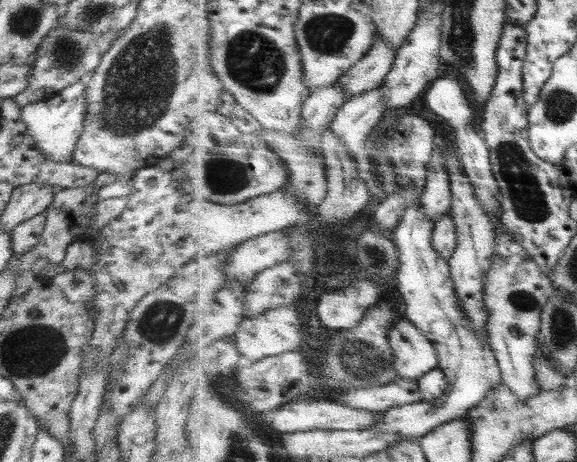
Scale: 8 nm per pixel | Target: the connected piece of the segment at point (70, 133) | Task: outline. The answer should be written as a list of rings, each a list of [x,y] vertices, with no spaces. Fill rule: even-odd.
[[[81,81],[65,87],[65,90],[43,101],[24,105],[21,117],[27,126],[36,147],[53,161],[68,161],[84,128],[86,114],[87,85]]]

